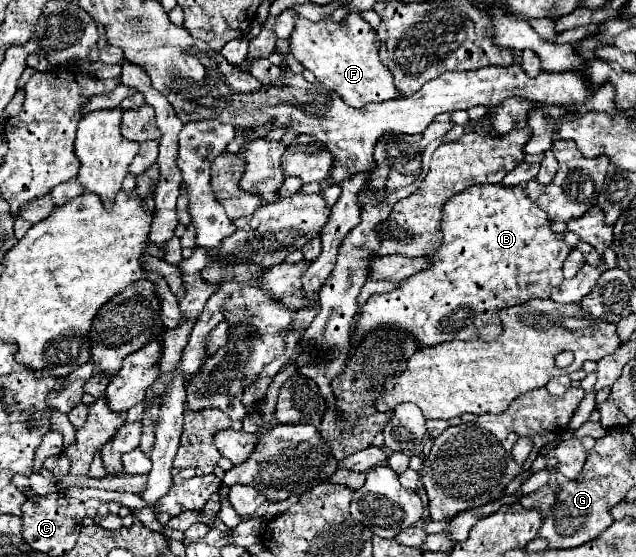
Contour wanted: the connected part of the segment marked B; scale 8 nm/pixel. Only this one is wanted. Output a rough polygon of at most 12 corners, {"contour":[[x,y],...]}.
{"contour":[[522,186],[442,206],[428,268],[374,294],[418,346],[494,340],[498,312],[550,298],[572,250]]}

